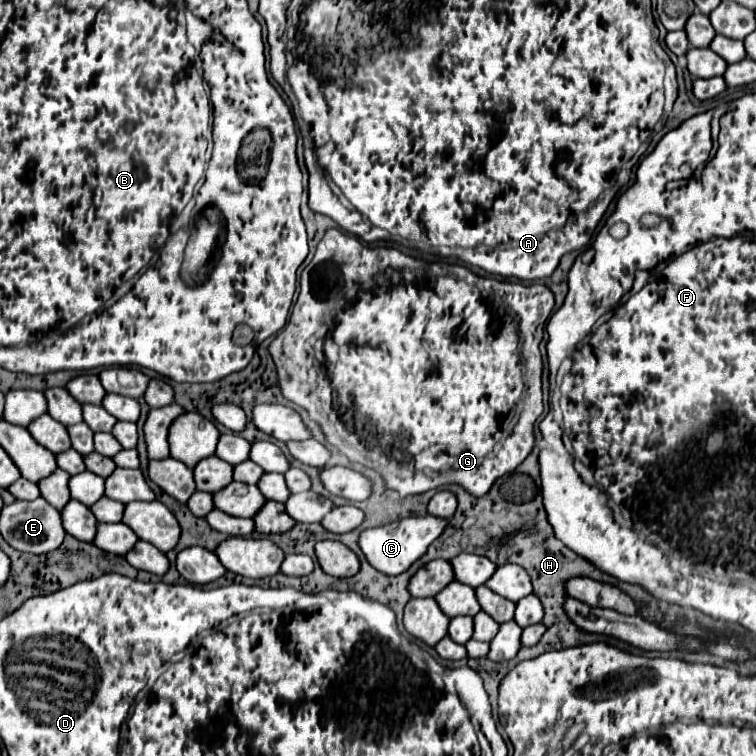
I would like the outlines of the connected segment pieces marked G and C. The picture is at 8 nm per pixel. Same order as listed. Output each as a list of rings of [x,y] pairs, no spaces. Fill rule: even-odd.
[[[329,228],[325,232],[325,236],[321,238],[313,260],[309,262],[309,266],[303,268],[299,298],[293,306],[289,322],[275,336],[275,340],[269,344],[269,354],[277,366],[277,374],[281,380],[281,394],[289,402],[307,410],[309,418],[319,424],[319,428],[325,434],[325,440],[331,446],[335,446],[339,454],[347,456],[351,462],[359,462],[361,466],[379,472],[381,478],[385,480],[387,488],[395,488],[395,492],[399,492],[403,496],[417,496],[417,494],[433,490],[433,488],[441,488],[447,484],[459,484],[471,496],[481,498],[489,492],[489,488],[495,484],[497,478],[513,472],[529,456],[529,452],[535,444],[533,424],[543,414],[543,398],[541,398],[543,396],[543,392],[541,392],[543,358],[539,352],[539,344],[543,340],[545,322],[549,320],[553,308],[555,308],[553,292],[543,284],[523,286],[519,282],[499,282],[493,278],[479,278],[461,264],[429,264],[425,260],[405,256],[395,248],[385,248],[385,246],[371,248],[371,246],[359,242],[355,236],[349,236],[337,228]],[[323,322],[327,322],[327,332],[323,338],[325,364],[321,364],[319,372],[311,374],[311,380],[317,380],[317,388],[321,388],[321,384],[329,384],[329,388],[333,388],[333,400],[329,400],[329,404],[325,404],[325,396],[317,396],[317,402],[311,402],[309,386],[307,386],[307,372],[313,366],[313,358],[309,356],[309,338],[315,336],[315,332],[323,328]],[[365,416],[369,416],[369,420],[373,420],[373,424],[377,424],[377,428],[367,428]],[[497,442],[501,442],[501,446],[495,454],[491,454]]]
[[[435,516],[405,518],[405,520],[399,520],[393,524],[385,524],[381,528],[363,530],[359,536],[359,548],[375,570],[379,570],[387,576],[397,576],[397,574],[405,572],[415,560],[419,560],[427,552],[429,544],[443,532],[445,526],[447,526],[447,520],[435,518]]]

